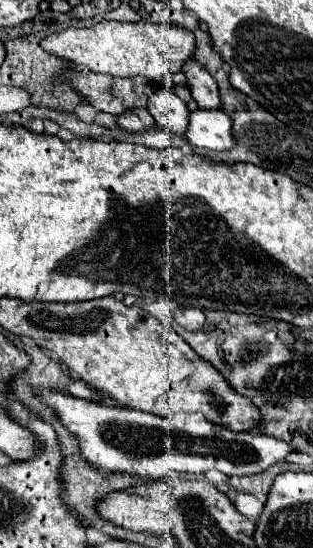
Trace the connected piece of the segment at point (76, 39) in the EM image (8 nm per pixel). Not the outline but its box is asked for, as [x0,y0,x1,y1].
[39,21,195,81]

